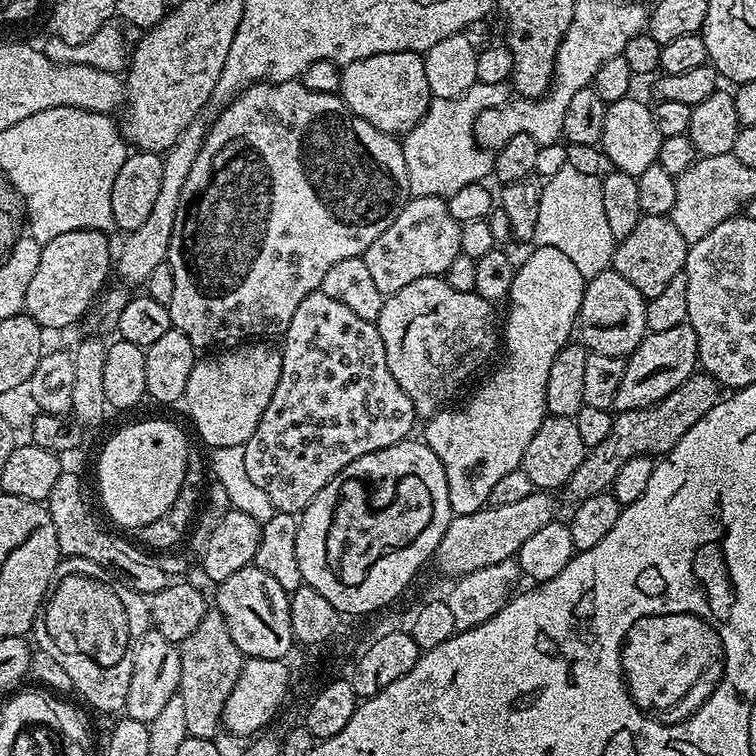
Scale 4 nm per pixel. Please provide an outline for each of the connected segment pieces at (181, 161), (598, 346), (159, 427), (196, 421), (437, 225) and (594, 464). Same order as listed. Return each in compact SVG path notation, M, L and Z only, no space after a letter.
M197 118L193 124L186 126L186 130L178 138L173 148L163 153L162 159L162 187L158 189L158 198L154 207L150 209L150 215L138 230L127 233L123 237L124 245L118 248L118 255L114 260L114 272L121 276L123 283L128 286L132 284L143 285L148 275L159 266L165 263L168 258L168 247L170 238L174 234L174 218L178 210L178 198L182 194L182 182L186 182L186 174L190 174L190 166L194 166L194 158L198 158L198 150L204 141L206 124L203 119Z
M607 270L583 285L584 297L578 317L578 340L589 352L611 356L631 356L633 350L647 336L646 301L622 274Z
M140 420L137 424L128 424L120 428L104 444L100 452L100 465L96 472L100 475L100 500L108 511L108 516L116 524L124 528L138 530L146 522L154 522L154 518L162 518L166 510L178 498L178 490L184 485L186 462L190 445L184 432L176 424L168 420Z
M240 342L201 355L194 370L190 370L190 382L186 382L183 403L188 404L188 416L209 449L246 443L250 434L254 434L266 406L270 406L274 386L278 386L282 358L280 348L271 348L268 344L271 343Z
M412 196L394 222L364 251L364 261L378 290L391 294L423 276L443 276L450 262L460 255L460 226L450 215L445 197Z
M697 370L690 378L686 378L686 382L682 382L682 386L678 386L678 390L666 394L666 398L657 404L642 410L616 412L612 418L610 434L606 434L605 440L598 442L598 446L585 451L582 463L578 465L578 470L574 470L574 474L570 474L562 495L571 502L579 502L594 498L594 494L599 492L609 491L614 482L614 474L618 474L619 468L630 462L630 458L663 456L680 441L686 430L690 430L690 426L694 426L694 422L698 422L698 418L702 418L702 414L709 412L721 399L721 385L707 372Z

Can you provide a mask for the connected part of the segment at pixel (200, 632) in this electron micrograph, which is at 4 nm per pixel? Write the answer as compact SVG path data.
M208 610L197 629L178 647L182 662L178 694L184 704L186 730L207 740L216 740L216 731L222 728L226 698L230 698L230 690L234 690L234 682L238 682L246 657L234 646L234 638L230 638L230 630L226 630L226 618L215 610Z

